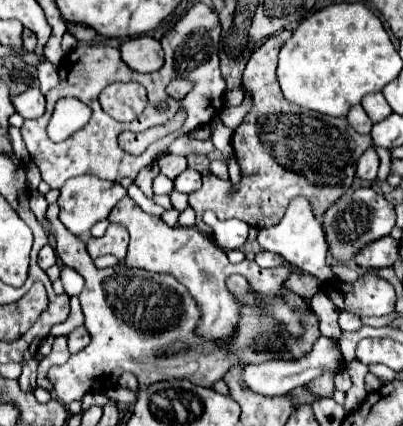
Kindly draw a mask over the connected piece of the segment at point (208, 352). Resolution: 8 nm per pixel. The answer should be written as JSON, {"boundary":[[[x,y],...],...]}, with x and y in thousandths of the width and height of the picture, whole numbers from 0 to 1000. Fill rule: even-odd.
{"boundary":[[[141,477],[122,481],[117,514],[136,538],[141,599],[161,622],[186,627],[186,636],[211,655],[211,678],[196,688],[196,707],[211,739],[211,768],[226,786],[226,805],[206,824],[176,833],[161,854],[134,859],[122,871],[136,927],[161,955],[186,937],[201,937],[221,918],[270,913],[290,899],[295,880],[315,871],[340,885],[345,908],[370,908],[375,899],[409,890],[464,890],[484,904],[524,908],[588,847],[648,852],[653,838],[667,843],[682,833],[742,838],[757,833],[797,786],[787,768],[792,749],[777,730],[762,730],[762,739],[752,739],[752,791],[742,800],[722,800],[712,777],[692,772],[692,763],[682,763],[672,744],[643,739],[643,725],[628,721],[633,711],[603,711],[603,758],[593,758],[593,786],[583,786],[583,796],[573,796],[573,805],[558,805],[553,815],[533,815],[533,805],[504,805],[504,796],[484,796],[484,763],[494,754],[489,711],[444,660],[434,660],[424,646],[365,641],[355,631],[330,631],[325,641],[325,631],[305,622],[241,631],[211,566],[176,552],[141,505]],[[434,800],[464,800],[469,824],[454,833],[424,833],[419,843],[380,838],[385,824]]]}

